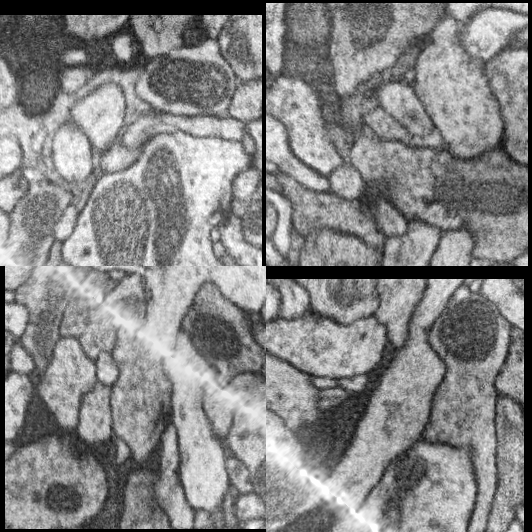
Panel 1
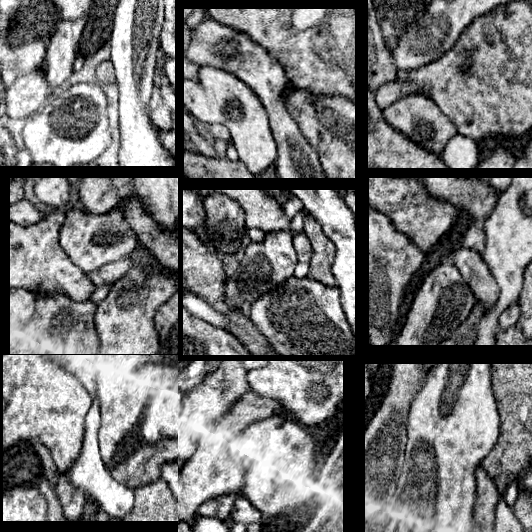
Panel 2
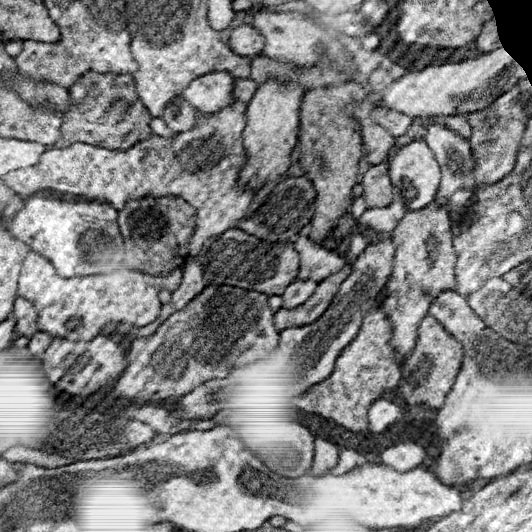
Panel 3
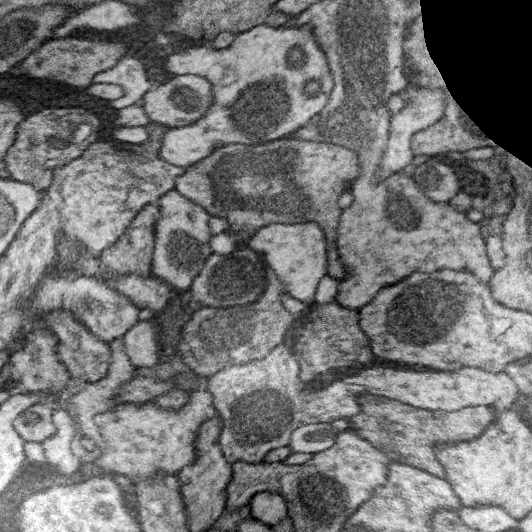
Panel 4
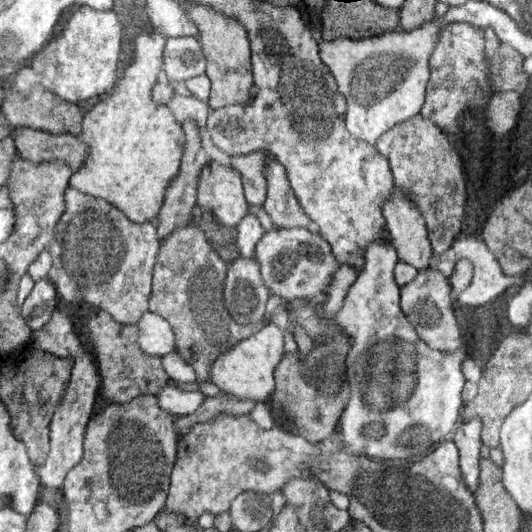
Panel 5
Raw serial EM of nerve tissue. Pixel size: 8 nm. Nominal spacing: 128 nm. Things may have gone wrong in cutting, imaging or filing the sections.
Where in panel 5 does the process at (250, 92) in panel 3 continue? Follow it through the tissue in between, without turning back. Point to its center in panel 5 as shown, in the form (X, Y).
(39, 269)

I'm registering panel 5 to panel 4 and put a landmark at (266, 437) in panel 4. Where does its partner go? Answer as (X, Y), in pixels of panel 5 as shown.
(72, 250)

